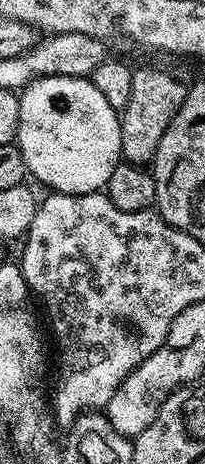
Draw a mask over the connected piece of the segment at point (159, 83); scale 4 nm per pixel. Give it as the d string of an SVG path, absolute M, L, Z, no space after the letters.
M135 66L133 73L132 94L128 97L128 105L120 111L122 159L135 165L150 165L155 162L154 154L160 145L160 137L164 137L172 117L176 117L180 105L186 100L188 87L162 67Z

